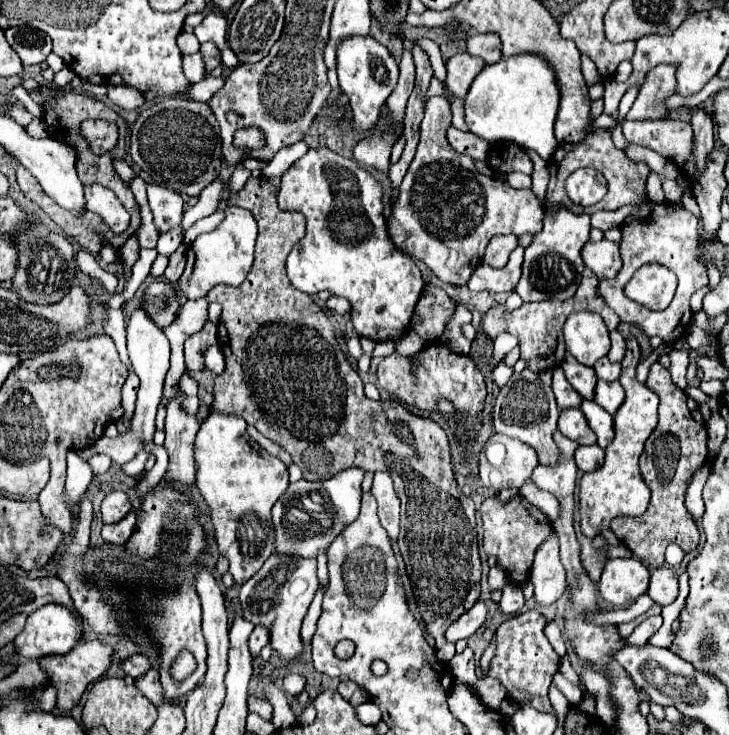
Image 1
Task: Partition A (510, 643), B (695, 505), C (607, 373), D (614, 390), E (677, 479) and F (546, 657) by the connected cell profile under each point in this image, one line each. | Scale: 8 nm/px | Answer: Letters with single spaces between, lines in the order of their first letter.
A F
B
C
D
E

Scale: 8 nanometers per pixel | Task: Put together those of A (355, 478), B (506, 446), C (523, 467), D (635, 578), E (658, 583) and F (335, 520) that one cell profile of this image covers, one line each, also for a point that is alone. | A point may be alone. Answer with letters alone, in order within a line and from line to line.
A F
B C
D
E

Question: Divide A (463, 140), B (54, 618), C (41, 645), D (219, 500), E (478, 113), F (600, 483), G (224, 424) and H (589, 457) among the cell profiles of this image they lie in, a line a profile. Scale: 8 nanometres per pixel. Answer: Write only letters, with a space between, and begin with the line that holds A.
A
B C
D G
E
F
H

